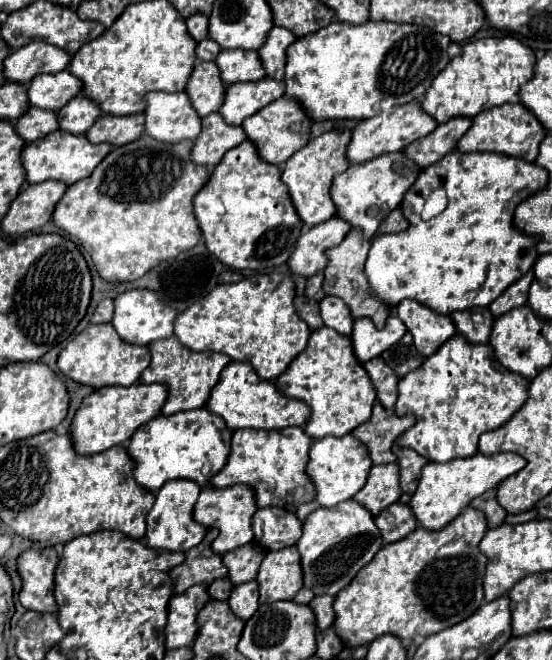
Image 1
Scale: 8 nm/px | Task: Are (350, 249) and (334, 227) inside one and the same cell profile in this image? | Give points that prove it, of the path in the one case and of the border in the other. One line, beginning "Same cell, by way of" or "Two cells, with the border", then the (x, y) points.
Two cells, with the border (323, 271), (325, 266), (327, 266), (328, 251), (333, 246), (337, 246), (337, 244), (344, 241), (352, 229)

